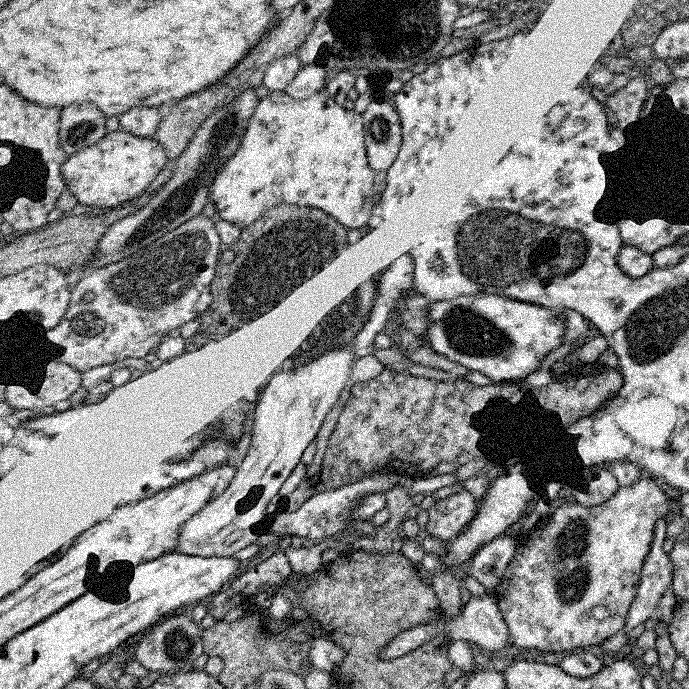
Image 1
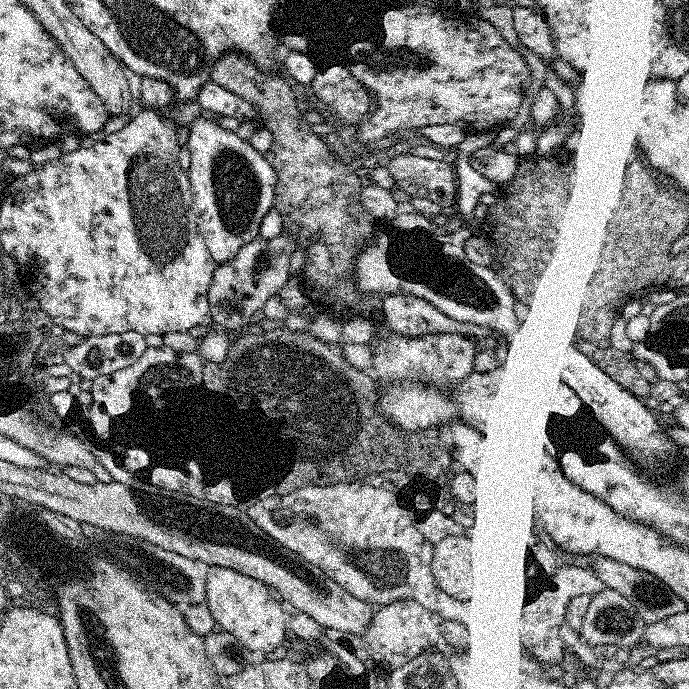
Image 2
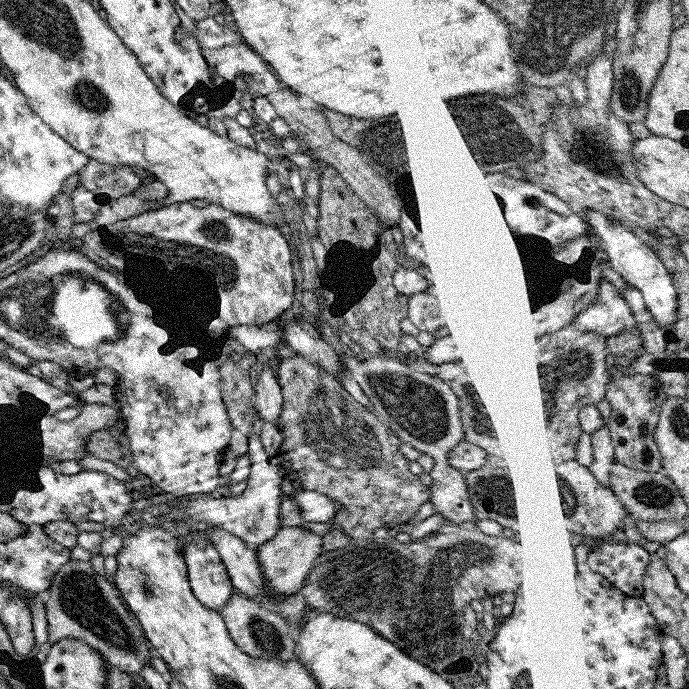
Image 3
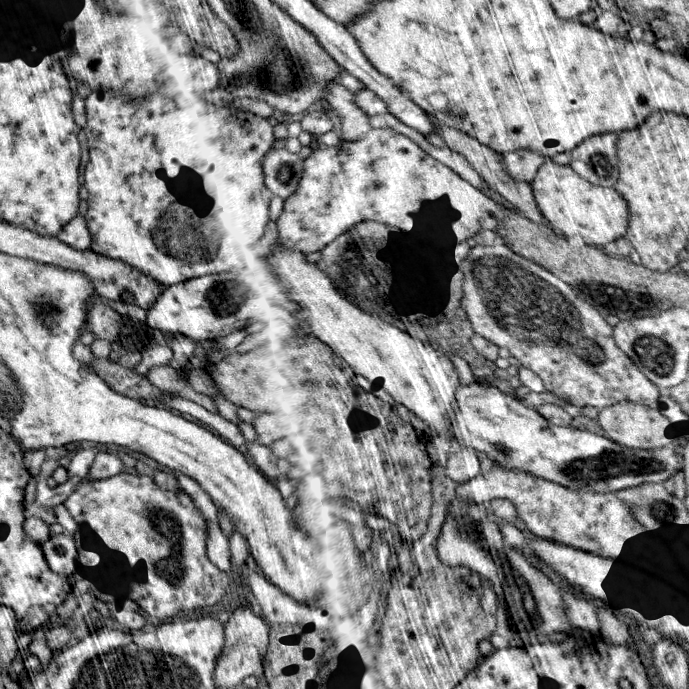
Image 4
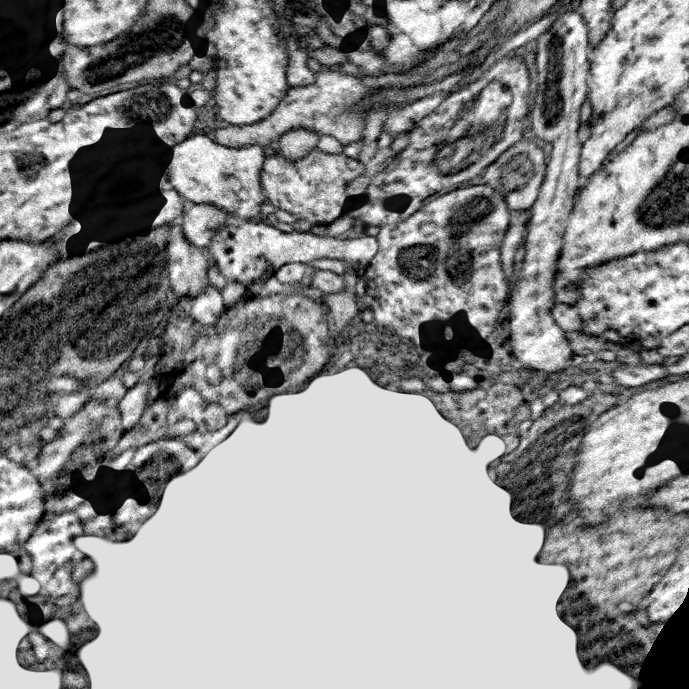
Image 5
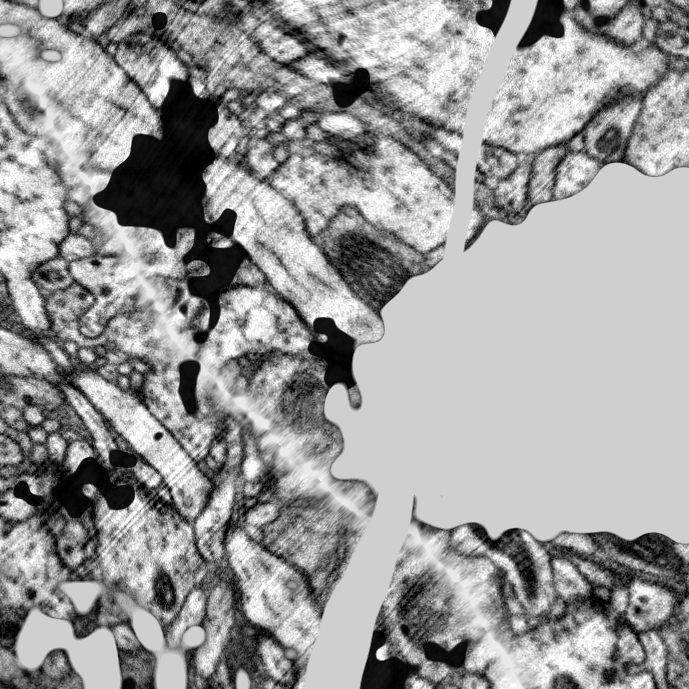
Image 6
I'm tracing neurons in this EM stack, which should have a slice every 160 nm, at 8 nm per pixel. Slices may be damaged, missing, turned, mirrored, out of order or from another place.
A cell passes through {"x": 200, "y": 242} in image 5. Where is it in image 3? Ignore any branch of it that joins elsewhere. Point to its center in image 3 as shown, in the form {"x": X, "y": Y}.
{"x": 254, "y": 518}

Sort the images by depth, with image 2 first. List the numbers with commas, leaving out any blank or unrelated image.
2, 1, 4, 6, 3, 5

